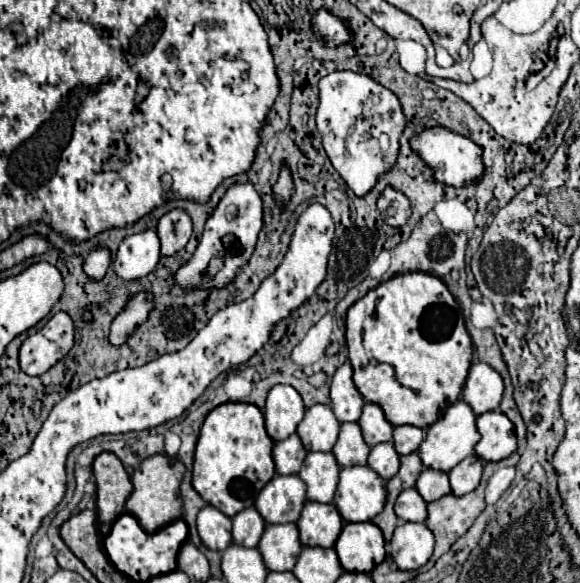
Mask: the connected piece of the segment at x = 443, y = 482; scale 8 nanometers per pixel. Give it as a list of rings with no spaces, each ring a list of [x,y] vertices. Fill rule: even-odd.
[[[424,468],[416,480],[418,494],[424,498],[424,502],[436,502],[440,500],[444,494],[450,492],[450,482],[448,482],[448,474],[440,472],[440,470],[430,470]]]

